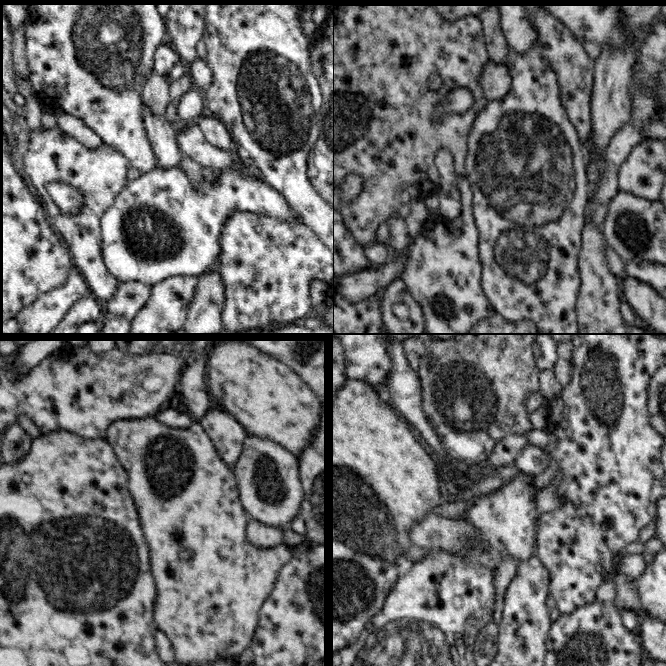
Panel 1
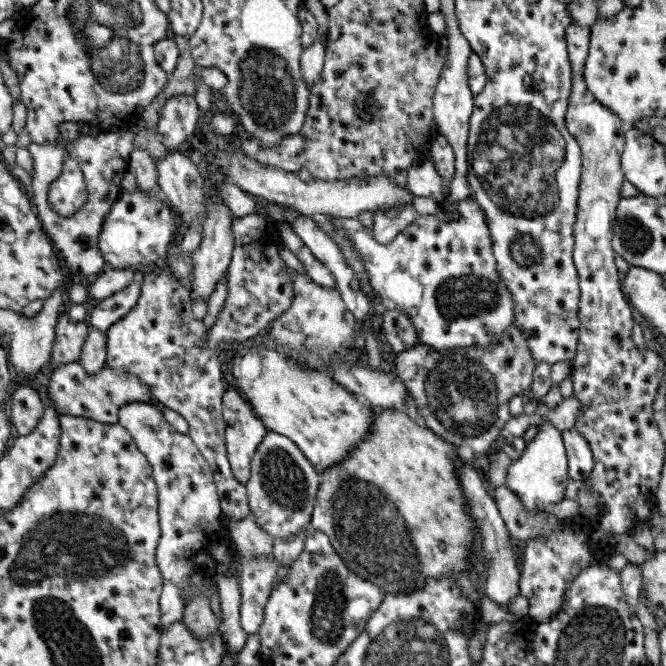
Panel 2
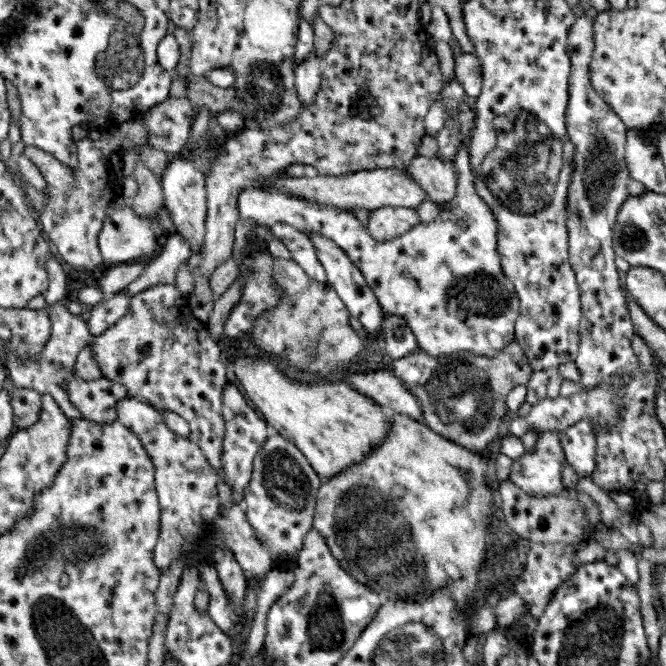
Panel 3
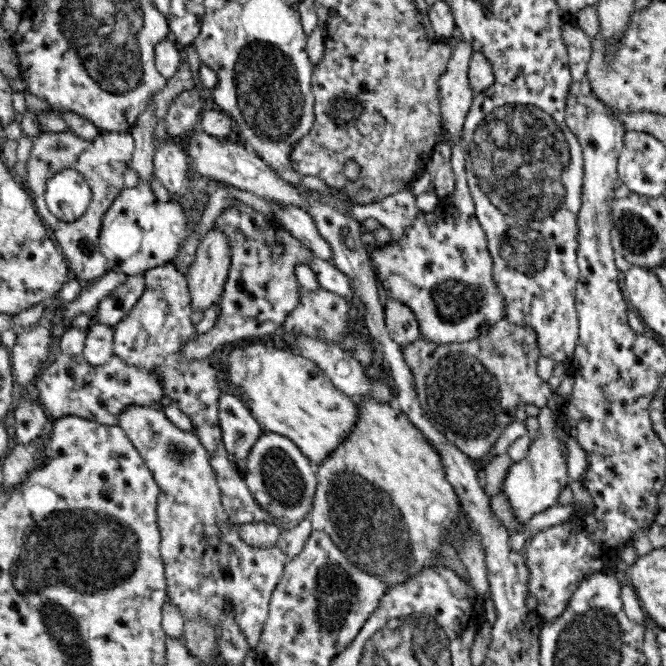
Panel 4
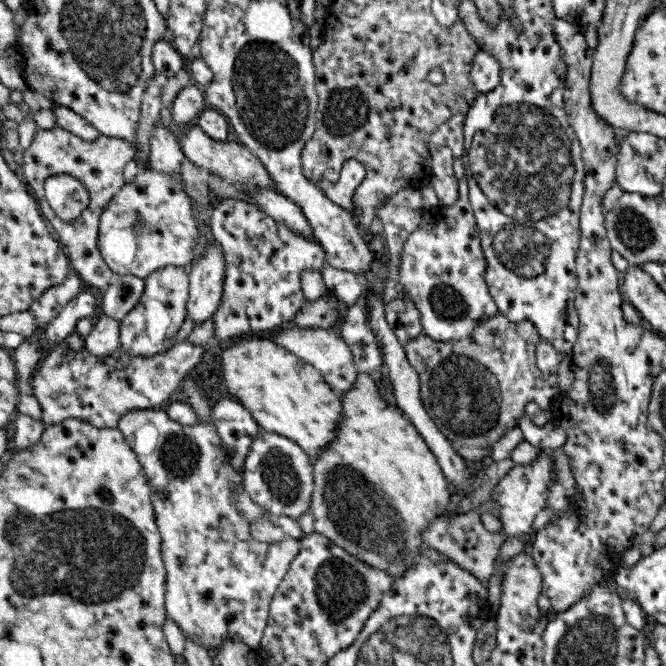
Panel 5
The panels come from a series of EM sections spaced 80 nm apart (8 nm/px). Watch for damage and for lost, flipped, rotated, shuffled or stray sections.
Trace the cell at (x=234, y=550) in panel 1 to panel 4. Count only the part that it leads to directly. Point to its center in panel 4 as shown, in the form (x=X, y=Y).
(x=210, y=569)

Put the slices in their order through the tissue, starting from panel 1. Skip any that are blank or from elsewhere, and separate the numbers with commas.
1, 5, 4, 2, 3

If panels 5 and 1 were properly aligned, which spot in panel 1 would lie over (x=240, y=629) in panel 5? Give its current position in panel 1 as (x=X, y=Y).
(x=230, y=636)

